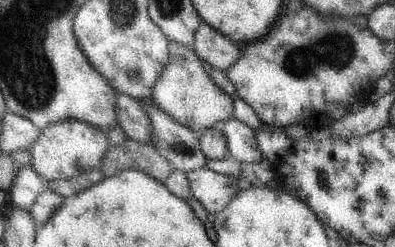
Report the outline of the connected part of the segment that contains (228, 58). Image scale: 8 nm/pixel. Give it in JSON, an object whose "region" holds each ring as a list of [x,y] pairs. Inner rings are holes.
{"region":[[[202,22],[194,40],[196,55],[214,69],[228,71],[243,54],[243,46],[229,40],[212,26]]]}

